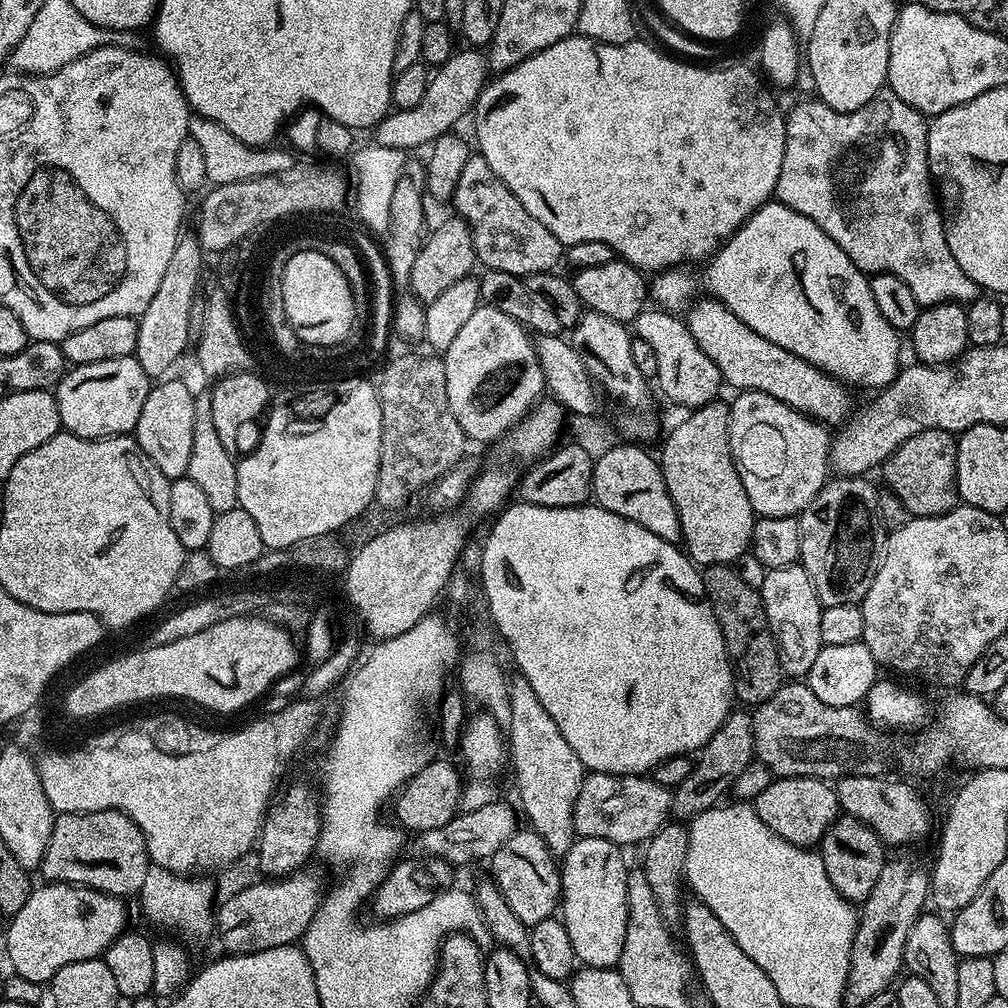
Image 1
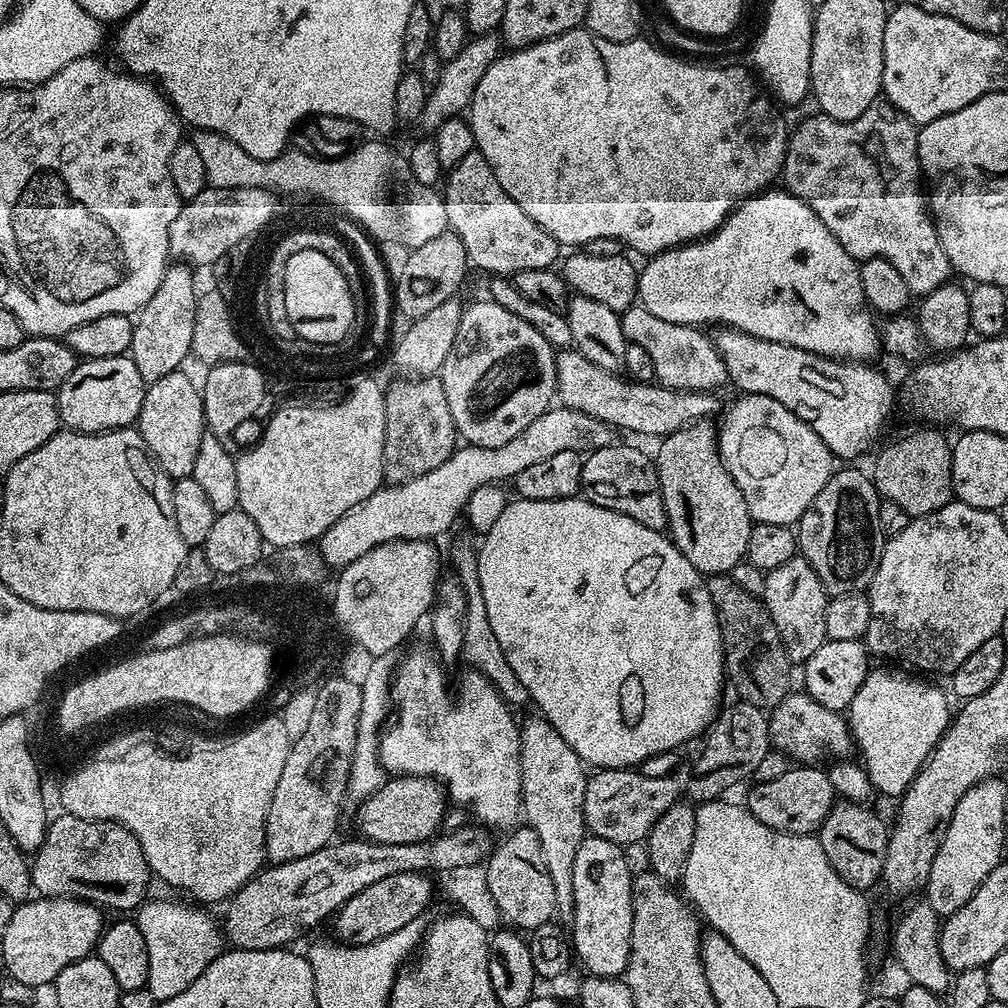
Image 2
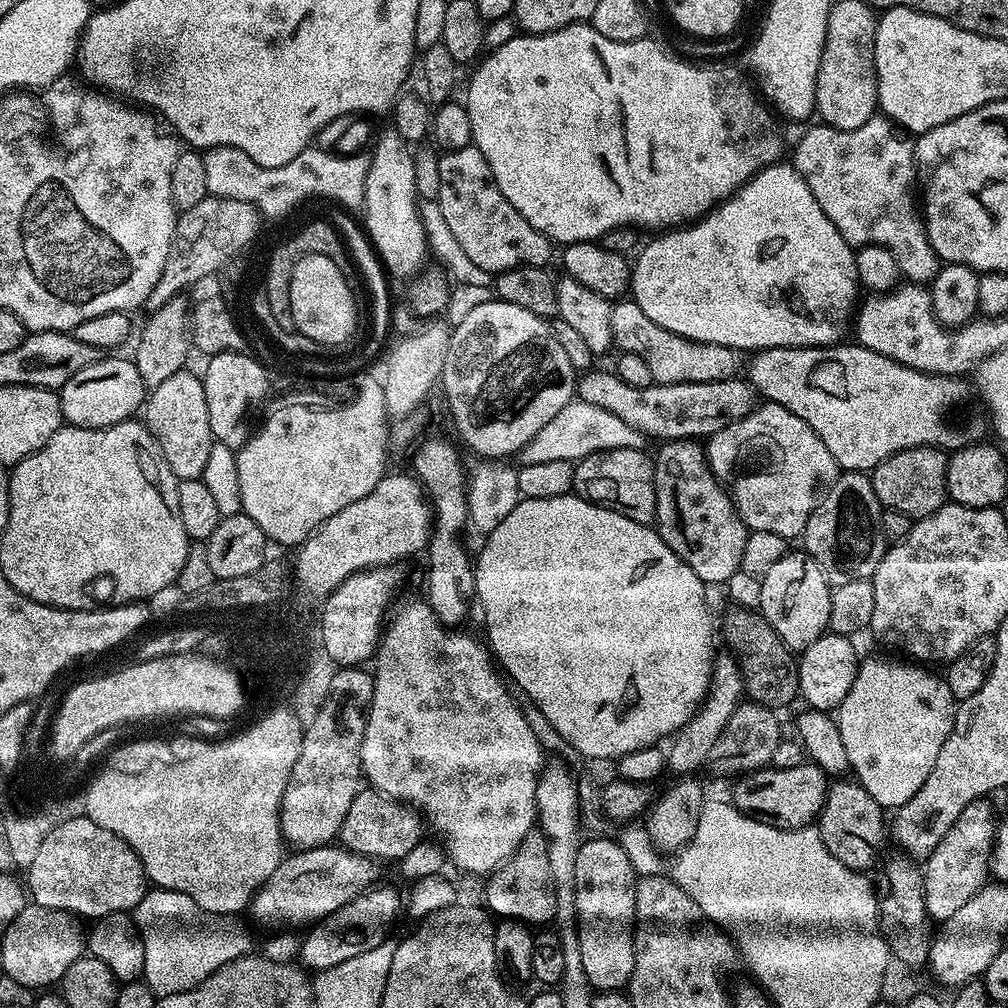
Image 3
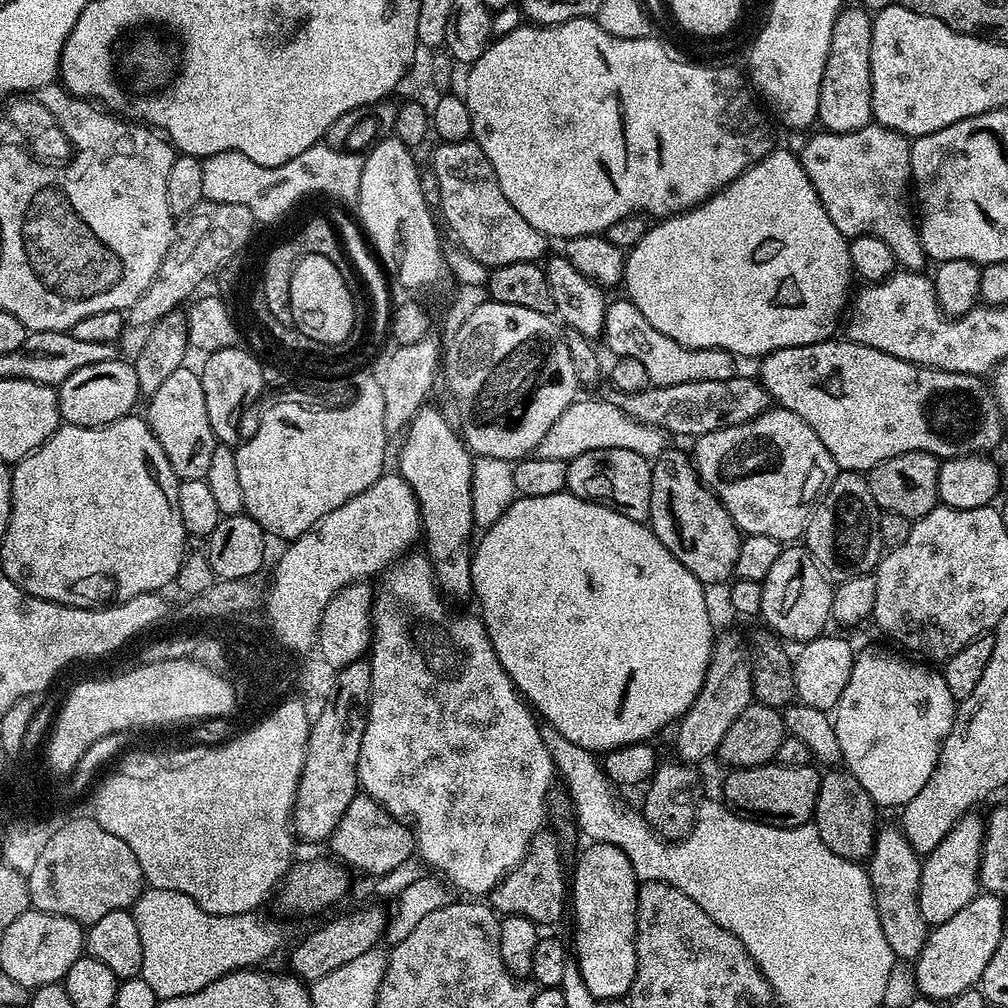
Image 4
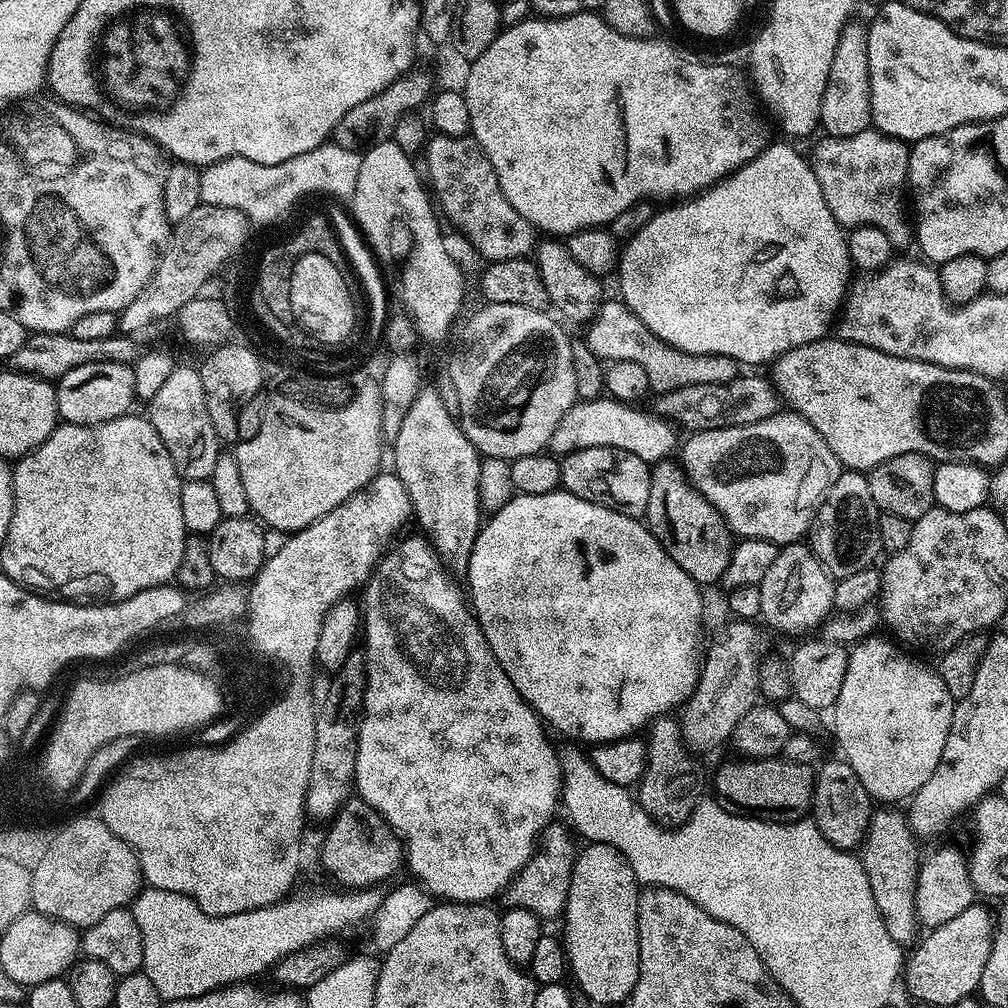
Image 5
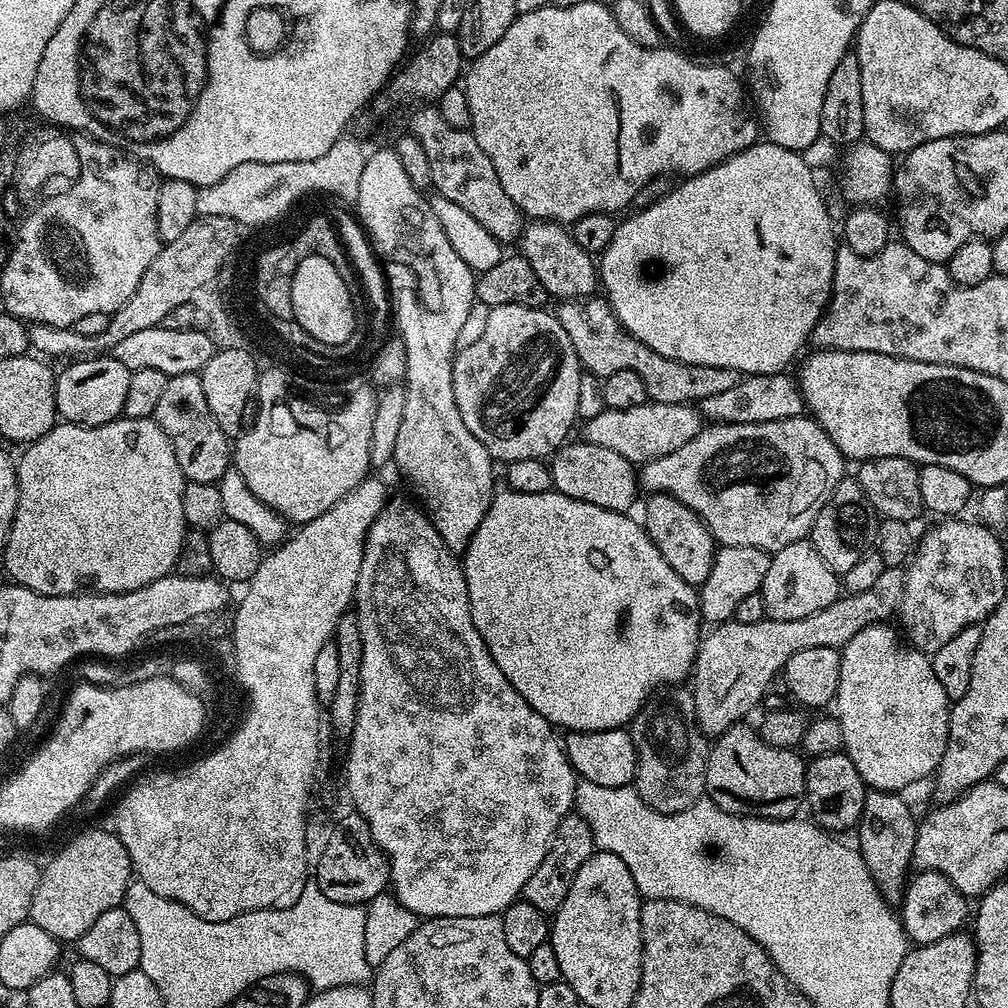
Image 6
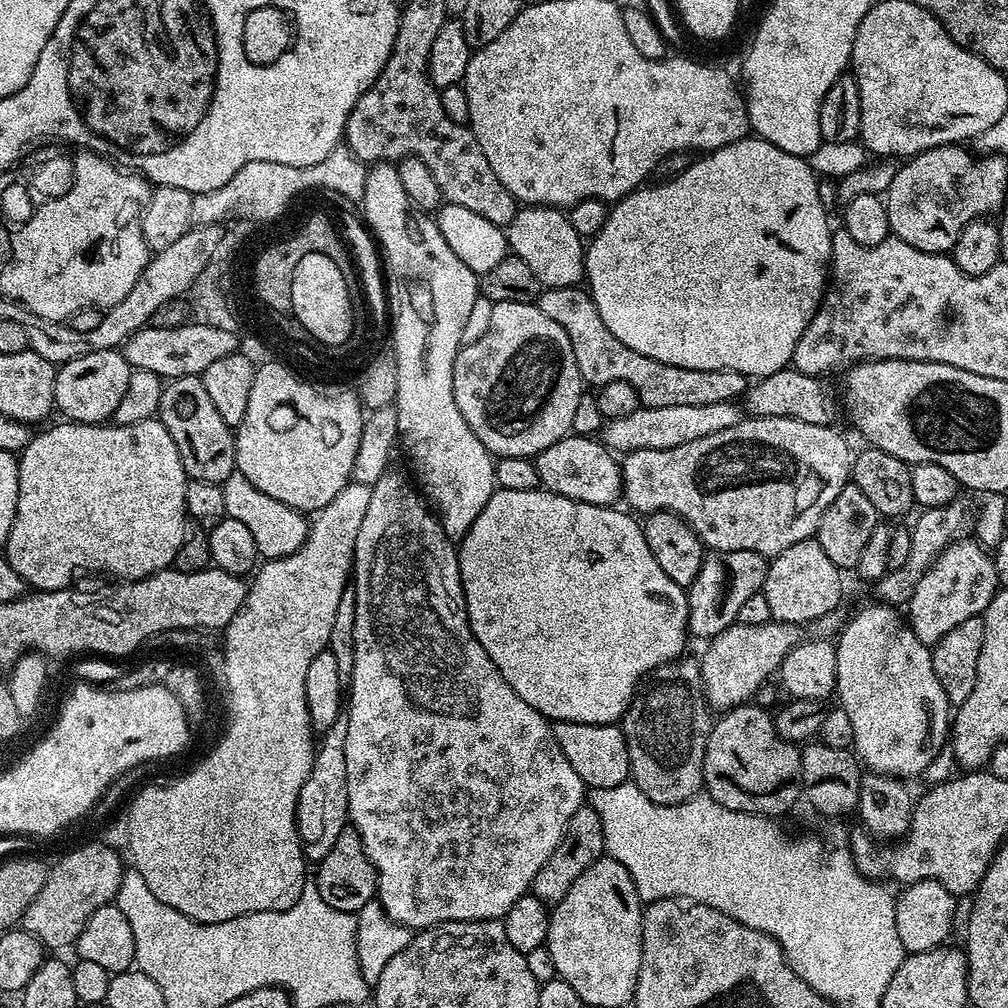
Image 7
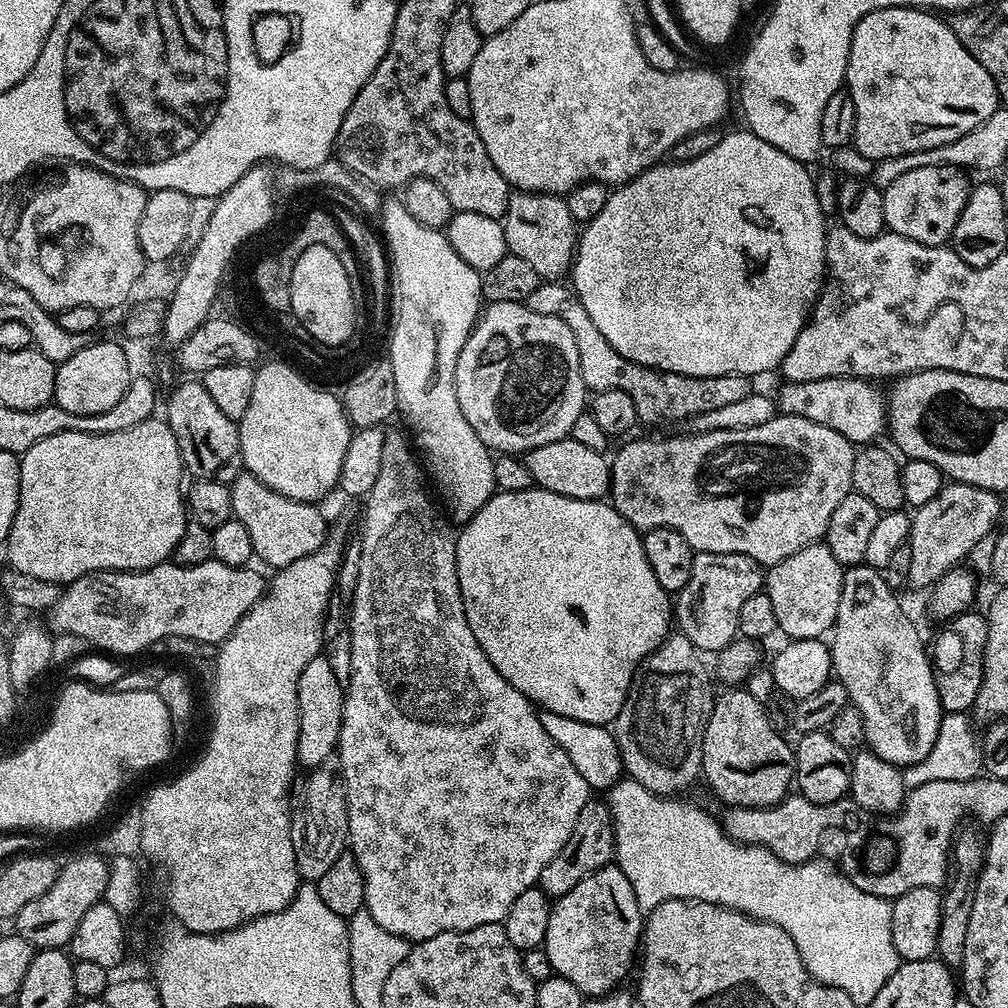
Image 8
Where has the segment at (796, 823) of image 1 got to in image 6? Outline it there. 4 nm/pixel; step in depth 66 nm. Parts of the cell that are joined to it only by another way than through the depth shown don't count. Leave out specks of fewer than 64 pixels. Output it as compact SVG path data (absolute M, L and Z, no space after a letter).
M748 722L730 726L711 741L704 786L707 795L722 810L735 816L761 816L764 820L795 817L805 799L806 760L799 751L770 746Z

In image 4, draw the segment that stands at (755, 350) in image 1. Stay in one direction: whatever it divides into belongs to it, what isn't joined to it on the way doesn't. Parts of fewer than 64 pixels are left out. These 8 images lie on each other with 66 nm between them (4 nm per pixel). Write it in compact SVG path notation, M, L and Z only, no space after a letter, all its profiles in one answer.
M829 338L820 340L817 344L804 344L800 348L780 348L776 352L768 353L767 356L759 361L759 364L760 373L758 373L758 379L764 385L764 389L768 391L769 397L779 407L785 408L788 412L798 414L798 418L802 418L802 422L806 422L806 426L810 426L810 430L814 430L814 434L818 434L822 446L826 446L826 450L830 450L837 469L845 472L866 474L878 462L882 462L891 456L906 454L907 452L928 452L931 456L937 458L988 454L991 453L991 448L998 447L1004 440L1006 418L1000 412L1000 406L996 401L996 397L992 395L991 387L978 376L962 374L961 372L943 372L937 368L922 368L919 364L911 364L902 358L894 358L890 354L882 354L882 350L874 350L870 346L855 344L853 340L847 338Z

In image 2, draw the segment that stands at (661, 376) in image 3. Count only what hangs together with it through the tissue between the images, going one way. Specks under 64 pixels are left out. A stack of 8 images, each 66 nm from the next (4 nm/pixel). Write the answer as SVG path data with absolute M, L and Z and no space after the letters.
M637 302L625 312L620 313L622 334L629 344L637 344L650 353L654 361L655 383L663 388L673 388L675 392L711 392L729 383L726 362L718 354L715 339L707 336L707 331L691 324L665 322L662 318L650 314L643 304Z

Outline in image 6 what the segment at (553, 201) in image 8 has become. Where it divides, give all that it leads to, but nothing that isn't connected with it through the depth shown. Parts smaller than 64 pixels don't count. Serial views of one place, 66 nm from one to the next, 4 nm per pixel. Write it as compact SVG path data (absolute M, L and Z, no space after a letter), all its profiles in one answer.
M532 220L525 223L518 241L519 251L534 266L534 274L538 274L538 282L546 286L549 297L557 301L578 300L588 298L598 288L598 264L593 253L582 250L578 242L574 242L571 231L555 220Z

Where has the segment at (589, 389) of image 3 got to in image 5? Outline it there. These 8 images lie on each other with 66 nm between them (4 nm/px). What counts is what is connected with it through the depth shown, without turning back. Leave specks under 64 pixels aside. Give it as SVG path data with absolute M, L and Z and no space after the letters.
M741 374L730 382L714 386L684 386L682 390L665 392L659 397L659 411L665 417L675 418L689 433L718 430L730 426L750 426L762 422L775 412L781 411L782 401L775 383L764 376L747 376Z

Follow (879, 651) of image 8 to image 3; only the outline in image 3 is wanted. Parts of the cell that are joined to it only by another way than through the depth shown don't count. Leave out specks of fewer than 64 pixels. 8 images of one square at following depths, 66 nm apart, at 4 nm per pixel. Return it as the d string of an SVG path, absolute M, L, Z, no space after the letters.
M864 660L859 661L854 678L854 686L850 686L850 694L838 709L835 717L840 728L842 743L855 779L885 810L895 810L910 802L914 794L926 782L926 774L934 770L934 758L938 758L938 750L946 742L950 730L954 726L958 702L954 694L950 694L950 686L943 675L935 676L927 672L927 667L917 666L912 662L899 664L896 660Z

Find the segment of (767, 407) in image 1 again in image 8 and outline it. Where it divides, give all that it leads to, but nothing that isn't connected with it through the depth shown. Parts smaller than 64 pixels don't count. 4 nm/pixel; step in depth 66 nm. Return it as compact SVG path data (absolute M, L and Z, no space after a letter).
M777 414L777 415L775 415L775 416L773 416L773 418L772 418L772 420L771 420L771 421L770 421L770 422L762 422L762 426L750 426L750 430L714 430L714 431L713 431L713 432L696 432L696 433L695 433L695 434L691 434L691 435L692 435L692 436L664 436L664 437L662 437L662 438L661 438L661 440L632 440L632 439L629 439L629 440L628 440L628 441L627 441L627 442L624 442L624 443L628 443L628 442L629 442L629 444L624 444L624 445L622 445L622 446L621 446L621 448L620 448L620 449L618 449L618 450L617 450L617 452L616 452L616 457L614 457L614 458L613 458L613 457L611 457L611 460L610 460L610 467L611 467L611 470L612 470L612 487L611 487L611 489L610 489L610 503L611 503L611 505L612 505L612 507L613 507L613 508L616 508L616 509L617 509L617 510L618 510L618 514L622 514L622 518L626 518L626 522L630 522L630 523L631 523L631 524L633 524L633 525L634 525L634 526L635 526L635 528L637 528L637 530L647 530L647 529L650 529L650 528L669 528L669 529L670 529L670 530L674 530L674 531L675 531L675 532L677 532L677 533L678 533L678 534L682 534L682 538L686 538L686 542L687 542L687 543L688 543L688 544L689 544L689 545L690 545L690 547L692 547L692 551L693 551L693 553L697 553L697 552L713 552L713 553L714 553L714 554L746 554L746 555L747 555L747 556L749 556L749 557L750 557L750 558L754 558L754 562L758 562L758 563L759 563L759 564L760 564L760 565L762 565L762 566L771 566L771 565L774 565L774 564L777 564L777 563L778 563L778 562L782 562L782 558L790 558L790 554L794 554L794 553L795 553L795 552L797 552L797 551L798 551L798 550L802 550L802 549L803 549L803 548L805 548L805 547L806 547L806 546L810 546L810 545L811 545L811 544L814 544L814 543L817 543L817 542L820 542L820 541L823 541L823 539L824 539L824 535L825 535L825 534L826 534L826 530L827 530L827 529L828 529L828 527L829 527L829 526L830 526L830 514L834 514L834 510L835 510L835 509L836 509L836 508L837 508L837 507L838 507L838 502L842 502L842 498L846 498L846 494L847 494L847 493L848 493L848 492L851 492L851 491L852 491L852 471L853 471L853 470L854 470L854 458L855 458L855 457L856 457L856 453L857 453L857 449L856 449L856 448L855 448L855 447L854 447L854 446L853 446L853 445L852 445L852 444L851 444L851 442L850 442L850 441L849 441L849 440L848 440L848 439L846 439L846 437L844 437L844 436L843 436L843 435L842 435L842 434L838 434L838 430L830 430L830 426L822 426L822 425L821 425L821 424L819 424L819 423L818 423L818 422L810 422L810 421L809 421L809 420L807 420L807 419L806 419L806 418L798 418L798 417L797 417L797 416L786 416L786 415L783 415L783 414Z

